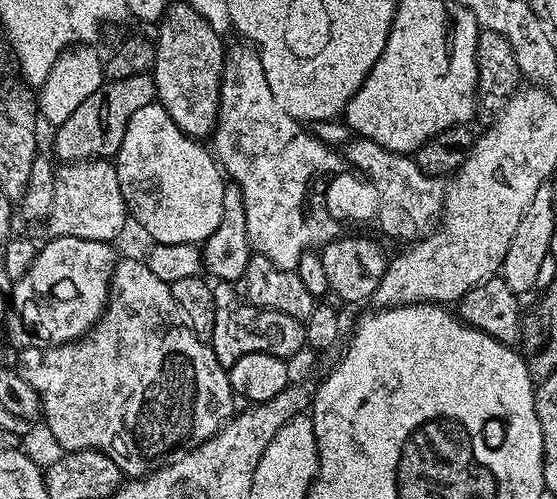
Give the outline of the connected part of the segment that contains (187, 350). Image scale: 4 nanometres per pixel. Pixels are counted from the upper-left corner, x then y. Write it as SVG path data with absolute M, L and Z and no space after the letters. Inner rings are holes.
M119 258L114 264L114 275L110 279L110 289L106 310L102 312L91 331L87 331L81 339L73 339L71 343L62 343L58 347L27 347L19 350L16 370L22 374L24 381L28 381L28 385L32 385L32 389L36 389L36 393L42 398L44 423L50 426L50 435L62 446L63 452L83 451L84 449L103 451L105 455L112 457L112 461L116 461L116 465L120 465L123 476L145 477L167 458L165 455L169 451L175 450L174 452L177 452L179 450L177 447L181 443L197 445L213 437L235 414L236 396L234 390L230 388L227 368L222 367L220 361L216 361L216 353L209 343L201 343L198 340L196 333L186 322L182 310L178 308L178 302L172 297L170 284L156 277L146 261Z

